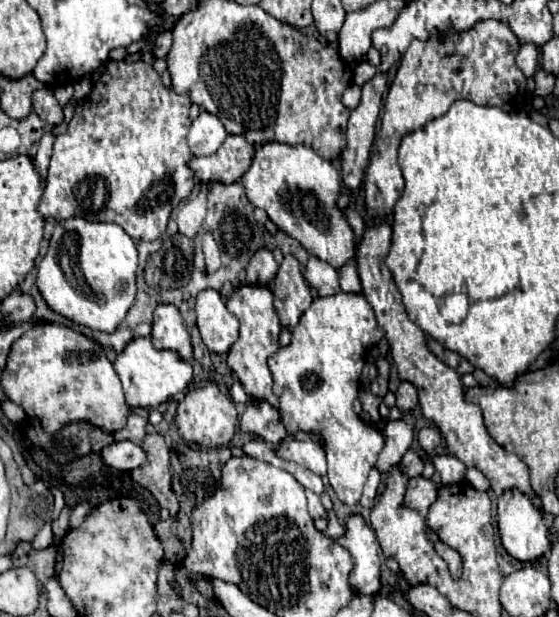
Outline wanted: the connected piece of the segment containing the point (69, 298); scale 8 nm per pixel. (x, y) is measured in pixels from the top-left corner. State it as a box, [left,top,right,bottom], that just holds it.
[37,217,137,333]

